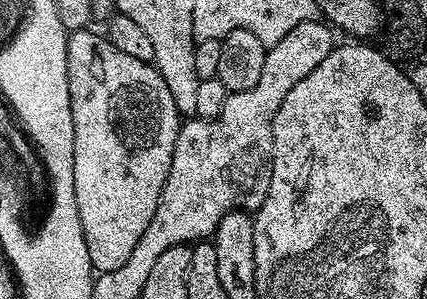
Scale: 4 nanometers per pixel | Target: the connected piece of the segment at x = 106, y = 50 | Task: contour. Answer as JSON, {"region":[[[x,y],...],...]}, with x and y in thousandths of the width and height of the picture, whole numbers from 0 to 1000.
{"region":[[[215,97],[162,114],[155,217],[173,405],[173,659],[183,672],[201,833],[211,833],[211,873],[227,910],[286,900],[286,886],[304,873],[304,846],[314,846],[314,826],[361,726],[361,699],[375,682],[379,632],[403,562],[426,388],[412,368],[407,324],[398,324],[389,271],[379,271],[356,211],[302,191],[241,114],[222,117]]]}

